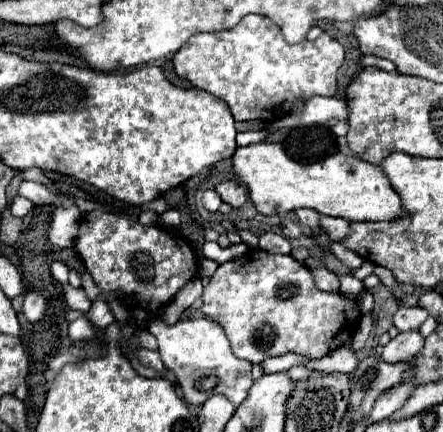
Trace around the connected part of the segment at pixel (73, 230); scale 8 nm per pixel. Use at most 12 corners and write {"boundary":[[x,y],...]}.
{"boundary":[[59,205],[47,237],[57,247],[77,239],[77,205]]}

